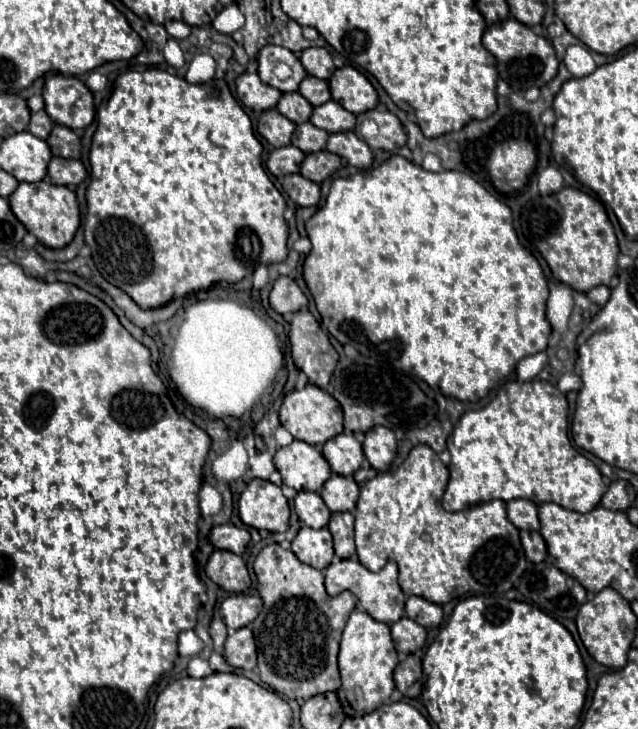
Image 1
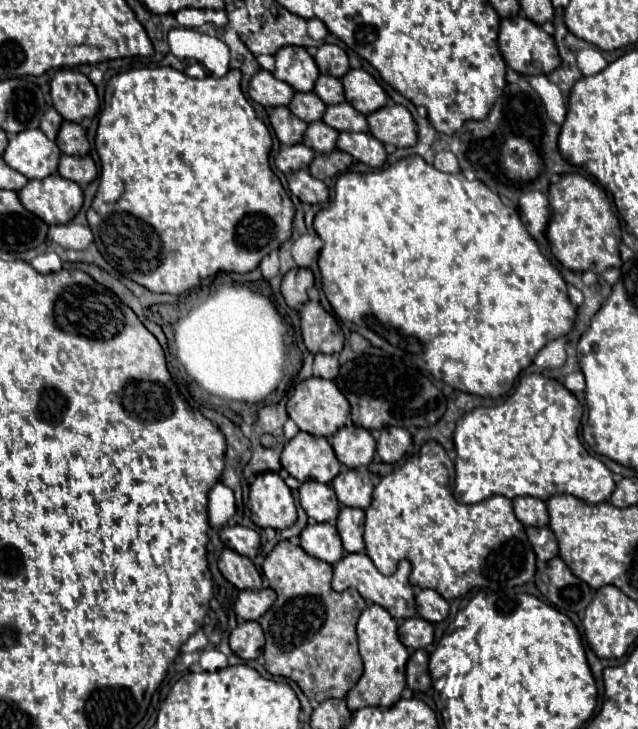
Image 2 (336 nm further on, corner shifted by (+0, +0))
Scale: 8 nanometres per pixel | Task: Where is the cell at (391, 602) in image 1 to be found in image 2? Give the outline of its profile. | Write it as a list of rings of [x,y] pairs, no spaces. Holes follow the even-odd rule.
[[[354,552],[354,554],[346,554],[340,562],[334,564],[334,580],[332,580],[332,588],[336,592],[344,592],[348,588],[354,588],[360,592],[360,596],[368,602],[380,604],[382,608],[386,608],[396,620],[406,620],[410,616],[416,614],[416,602],[414,602],[414,590],[408,582],[412,564],[408,560],[402,560],[398,564],[398,570],[390,576],[384,576],[376,570],[374,562],[368,558],[366,552]]]

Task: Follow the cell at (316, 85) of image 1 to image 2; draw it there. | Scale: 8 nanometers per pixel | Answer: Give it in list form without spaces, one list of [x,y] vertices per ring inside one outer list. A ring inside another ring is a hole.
[[[322,74],[316,80],[314,94],[318,94],[326,104],[340,104],[340,102],[344,102],[342,82],[338,78],[334,78],[334,76],[328,76],[328,74]]]

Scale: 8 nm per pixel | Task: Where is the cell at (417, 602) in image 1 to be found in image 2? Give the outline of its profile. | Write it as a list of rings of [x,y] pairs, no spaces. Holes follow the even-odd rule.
[[[420,590],[416,594],[418,614],[428,622],[442,622],[448,616],[448,602],[434,590]]]

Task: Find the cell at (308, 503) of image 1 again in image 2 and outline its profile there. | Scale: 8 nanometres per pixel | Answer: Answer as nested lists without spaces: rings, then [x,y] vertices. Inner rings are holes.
[[[308,480],[300,488],[300,504],[306,510],[308,518],[314,522],[328,522],[334,524],[340,512],[340,502],[336,498],[336,492],[322,482]]]

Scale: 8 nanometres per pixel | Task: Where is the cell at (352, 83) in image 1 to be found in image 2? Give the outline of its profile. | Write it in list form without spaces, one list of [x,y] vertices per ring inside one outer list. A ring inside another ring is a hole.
[[[350,70],[342,76],[346,100],[362,114],[370,114],[386,104],[384,88],[366,70]]]

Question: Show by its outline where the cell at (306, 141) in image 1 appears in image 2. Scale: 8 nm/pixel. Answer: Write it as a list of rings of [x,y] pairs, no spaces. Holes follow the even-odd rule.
[[[322,120],[310,122],[308,124],[308,130],[304,134],[304,144],[310,146],[318,154],[332,152],[336,148],[336,140],[338,140],[338,130],[330,128]]]

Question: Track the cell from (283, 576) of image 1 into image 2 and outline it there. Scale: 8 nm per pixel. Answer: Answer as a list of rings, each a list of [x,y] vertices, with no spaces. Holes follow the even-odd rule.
[[[288,540],[278,542],[266,556],[262,572],[278,596],[270,610],[258,620],[266,636],[266,670],[274,676],[298,682],[300,690],[310,700],[346,698],[364,672],[356,642],[356,622],[366,608],[364,598],[352,588],[334,592],[330,586],[332,566]]]

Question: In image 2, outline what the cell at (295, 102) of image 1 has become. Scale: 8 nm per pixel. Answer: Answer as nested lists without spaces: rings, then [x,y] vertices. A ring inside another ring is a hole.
[[[296,92],[292,102],[288,104],[288,108],[298,116],[302,118],[304,122],[314,122],[314,120],[320,120],[324,116],[324,110],[326,110],[326,104],[314,94],[314,92]]]

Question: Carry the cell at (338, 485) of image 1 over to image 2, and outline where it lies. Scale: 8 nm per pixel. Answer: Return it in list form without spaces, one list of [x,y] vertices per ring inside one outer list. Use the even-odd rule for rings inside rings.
[[[346,468],[332,480],[332,488],[336,490],[340,504],[366,510],[372,500],[374,482],[366,468]]]

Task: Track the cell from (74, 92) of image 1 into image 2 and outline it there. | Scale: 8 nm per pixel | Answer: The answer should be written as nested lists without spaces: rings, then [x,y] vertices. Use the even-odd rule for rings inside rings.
[[[58,70],[50,82],[54,108],[62,114],[64,120],[82,122],[84,118],[94,118],[100,100],[94,84],[78,70]]]

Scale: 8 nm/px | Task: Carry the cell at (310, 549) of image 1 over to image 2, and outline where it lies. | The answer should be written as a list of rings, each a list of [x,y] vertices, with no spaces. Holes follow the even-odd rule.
[[[308,524],[300,534],[300,546],[314,558],[328,564],[338,562],[344,556],[342,540],[332,524]]]

